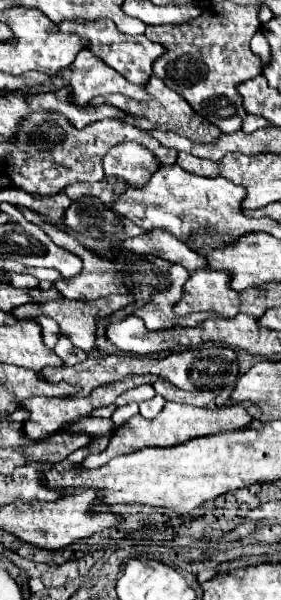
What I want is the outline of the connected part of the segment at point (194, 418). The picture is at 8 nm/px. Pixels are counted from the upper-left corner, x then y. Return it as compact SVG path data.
M167 401L163 411L155 419L145 419L141 415L131 417L129 423L125 423L123 427L119 427L113 433L113 437L111 437L105 451L97 453L97 455L89 455L79 465L73 465L73 469L91 471L91 469L103 467L113 457L129 455L129 453L139 451L143 447L173 447L173 445L185 443L189 439L201 437L201 435L213 435L213 433L221 433L221 431L243 429L243 427L247 427L249 421L251 421L251 415L245 411L243 405L227 405L227 407L217 407L217 409L205 409L205 407L193 407L193 405L185 405L185 403Z

